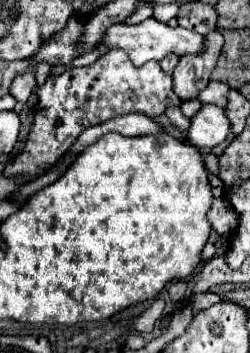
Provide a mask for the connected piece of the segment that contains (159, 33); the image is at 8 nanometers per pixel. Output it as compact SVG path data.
M154 17L138 23L138 25L128 25L128 23L118 23L118 25L110 25L106 27L102 39L98 41L98 45L104 45L106 49L122 49L130 55L134 65L144 65L148 61L160 61L162 57L166 57L168 53L176 53L176 55L188 55L188 53L200 53L202 51L202 35L190 31L190 29L182 29L182 27L168 27L166 23L156 21Z

